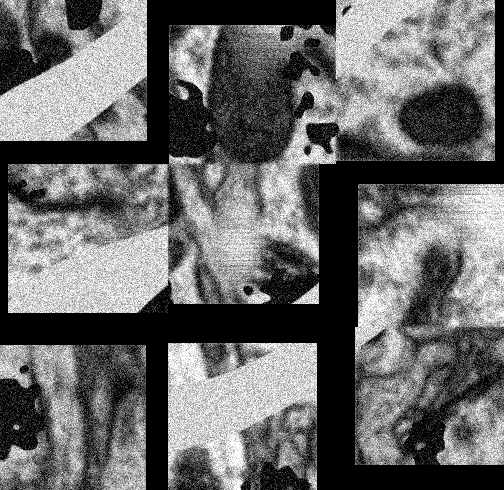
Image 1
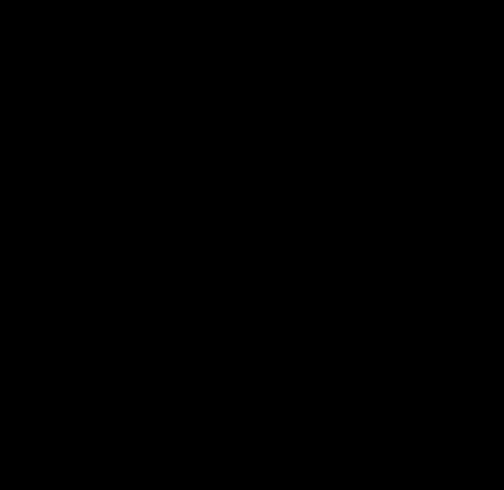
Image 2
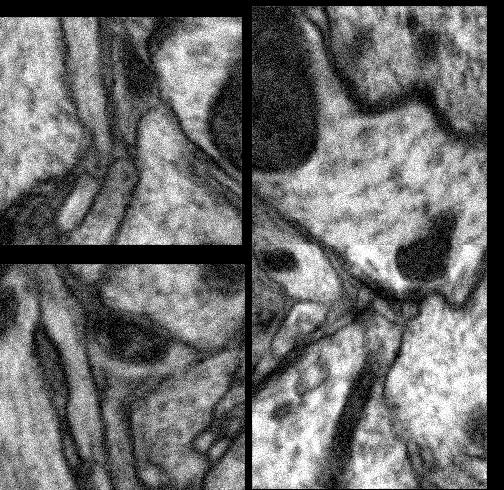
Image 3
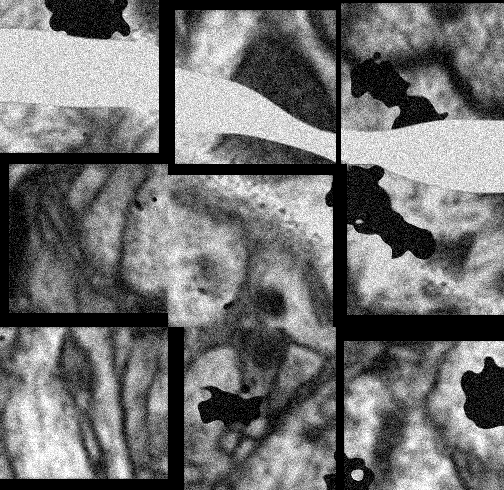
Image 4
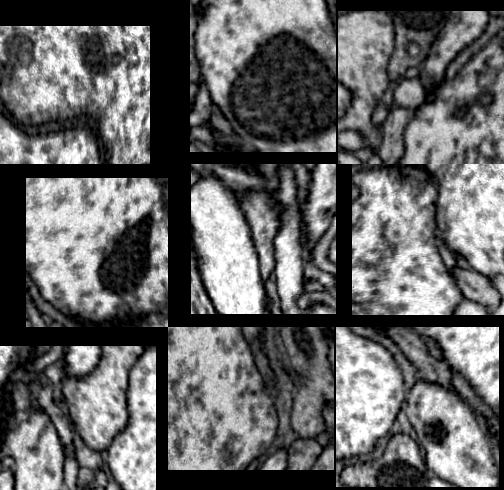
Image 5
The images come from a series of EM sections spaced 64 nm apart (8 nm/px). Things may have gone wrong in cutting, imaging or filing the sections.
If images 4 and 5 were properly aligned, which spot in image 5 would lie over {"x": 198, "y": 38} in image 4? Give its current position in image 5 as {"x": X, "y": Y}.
{"x": 207, "y": 29}

